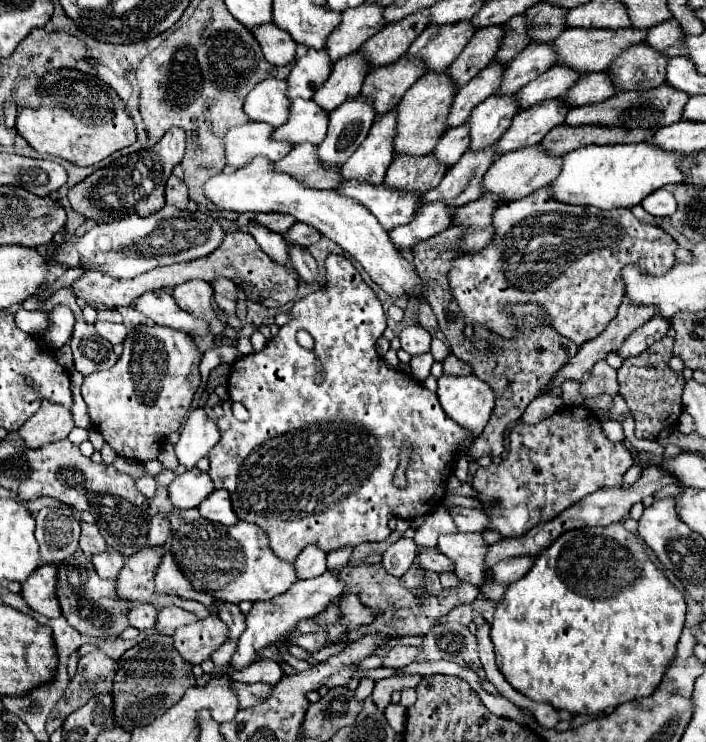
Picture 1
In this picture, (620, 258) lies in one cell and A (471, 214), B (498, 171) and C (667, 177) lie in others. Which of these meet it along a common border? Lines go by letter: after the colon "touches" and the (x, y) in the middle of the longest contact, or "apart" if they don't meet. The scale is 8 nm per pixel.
A: touches (493, 234)
B: touches (526, 195)
C: touches (583, 205)

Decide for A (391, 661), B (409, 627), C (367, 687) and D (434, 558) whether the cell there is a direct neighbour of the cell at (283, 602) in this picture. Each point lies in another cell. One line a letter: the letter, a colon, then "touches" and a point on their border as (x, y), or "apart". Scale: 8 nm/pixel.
A: apart
B: touches (341, 572)
C: apart
D: apart

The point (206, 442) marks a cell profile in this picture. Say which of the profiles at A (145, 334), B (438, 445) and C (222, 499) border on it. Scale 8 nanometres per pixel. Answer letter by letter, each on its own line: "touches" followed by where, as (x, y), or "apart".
A: touches (184, 421)
B: touches (217, 427)
C: apart

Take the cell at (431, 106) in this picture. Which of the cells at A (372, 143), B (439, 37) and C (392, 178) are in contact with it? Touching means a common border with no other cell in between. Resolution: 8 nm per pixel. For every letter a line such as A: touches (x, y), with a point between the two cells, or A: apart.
A: touches (396, 130)
B: touches (437, 71)
C: touches (413, 155)

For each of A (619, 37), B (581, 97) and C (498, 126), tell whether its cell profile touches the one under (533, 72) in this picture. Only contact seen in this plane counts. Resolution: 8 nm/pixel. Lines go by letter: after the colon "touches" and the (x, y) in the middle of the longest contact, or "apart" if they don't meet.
A: touches (555, 51)
B: apart
C: touches (506, 93)

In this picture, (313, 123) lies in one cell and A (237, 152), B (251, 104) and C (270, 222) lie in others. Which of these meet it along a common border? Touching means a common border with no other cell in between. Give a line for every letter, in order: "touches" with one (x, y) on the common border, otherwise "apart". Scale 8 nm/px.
A: touches (281, 140)
B: touches (288, 116)
C: apart

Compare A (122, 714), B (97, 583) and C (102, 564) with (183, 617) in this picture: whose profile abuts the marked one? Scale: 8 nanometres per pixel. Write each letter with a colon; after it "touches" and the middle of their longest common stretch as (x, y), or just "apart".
A: touches (162, 633)
B: apart
C: apart

